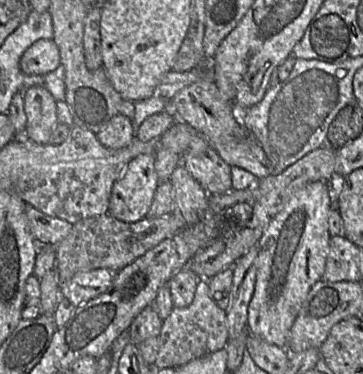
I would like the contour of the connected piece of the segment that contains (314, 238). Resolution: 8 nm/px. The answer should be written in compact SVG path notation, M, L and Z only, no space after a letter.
M323 181L296 192L270 220L257 243L255 290L248 306L247 329L258 338L286 348L291 327L311 288L322 280L329 253L329 215L334 193Z

